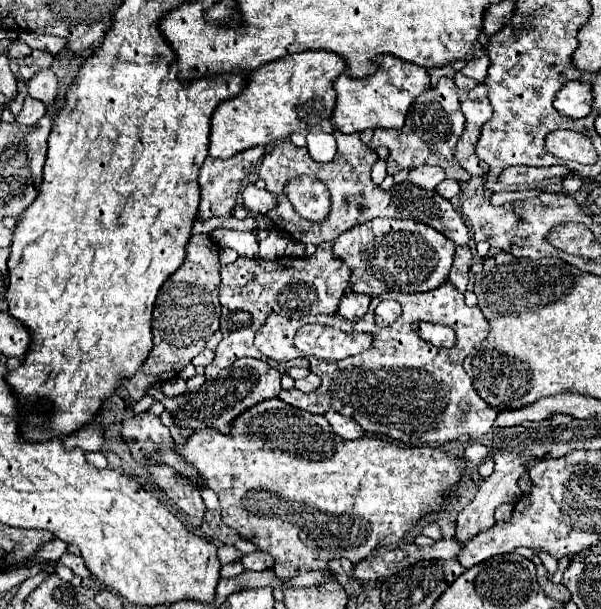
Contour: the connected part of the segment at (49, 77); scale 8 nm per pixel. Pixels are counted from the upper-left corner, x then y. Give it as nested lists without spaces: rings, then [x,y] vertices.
[[[44,68],[40,72],[36,72],[30,80],[28,80],[28,94],[36,100],[42,100],[48,106],[48,112],[52,116],[56,116],[58,110],[54,110],[54,100],[58,96],[58,80],[52,68]]]

